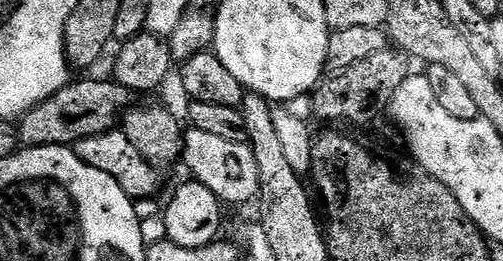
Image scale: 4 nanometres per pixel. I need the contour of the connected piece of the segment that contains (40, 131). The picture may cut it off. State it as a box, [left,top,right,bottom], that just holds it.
[18,80,133,147]

